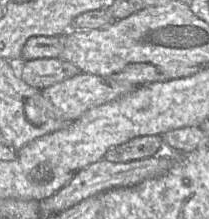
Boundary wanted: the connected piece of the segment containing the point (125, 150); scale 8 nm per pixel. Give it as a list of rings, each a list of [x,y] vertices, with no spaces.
[[[145,135],[110,148],[104,158],[110,162],[131,162],[157,156],[165,150],[162,136]]]

